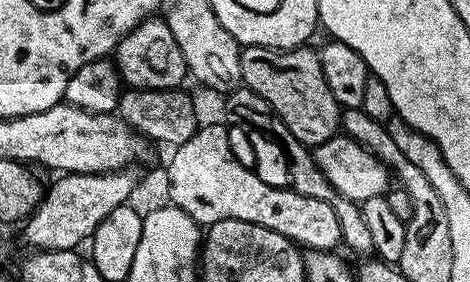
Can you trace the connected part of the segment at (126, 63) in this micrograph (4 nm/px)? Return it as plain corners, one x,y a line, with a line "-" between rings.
162,17
148,18
125,35
112,52
112,62
118,68
123,84
130,89
172,91
181,88
182,82
188,79
184,53
180,53
180,45
176,45
176,37
172,37
172,29
168,29

